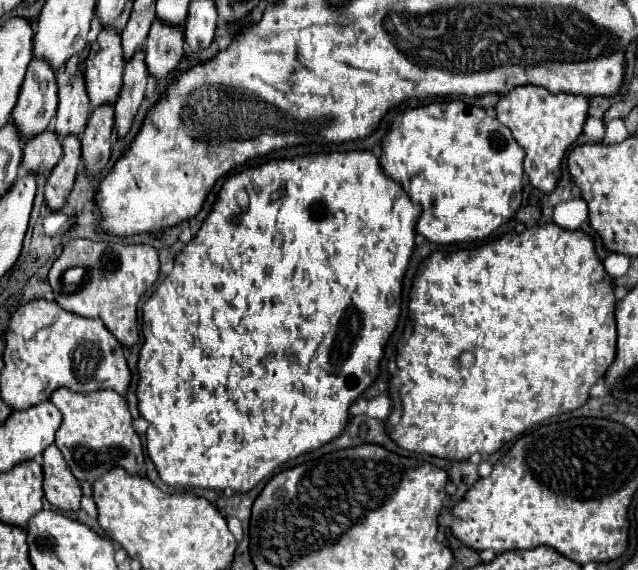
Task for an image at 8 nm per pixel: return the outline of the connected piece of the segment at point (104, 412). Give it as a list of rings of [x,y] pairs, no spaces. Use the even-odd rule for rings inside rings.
[[[58,388],[52,392],[50,400],[62,412],[62,426],[58,428],[54,444],[62,452],[76,480],[94,482],[116,466],[124,468],[130,474],[140,474],[144,464],[142,444],[132,428],[132,416],[128,412],[126,400],[120,394],[116,394],[114,390],[96,390],[82,394],[68,388]]]

